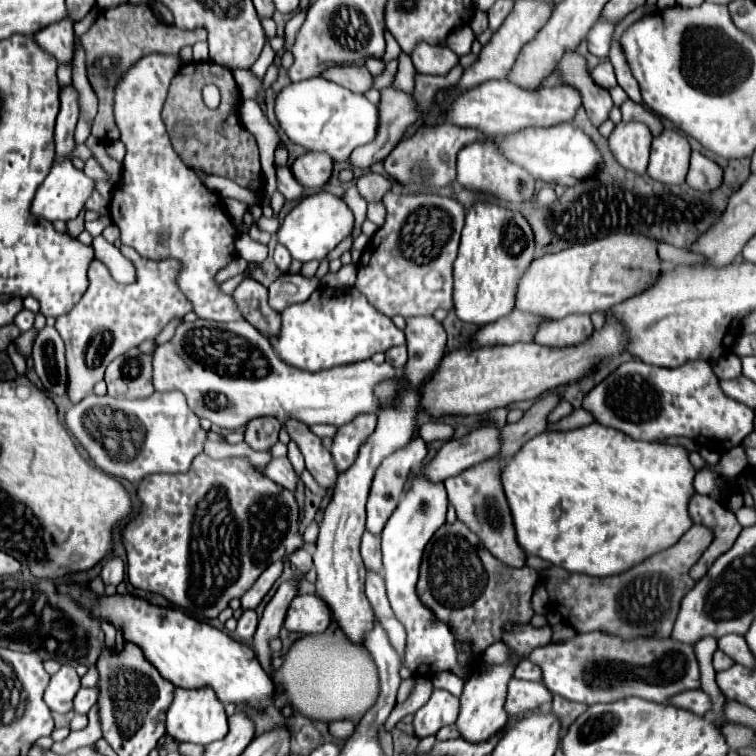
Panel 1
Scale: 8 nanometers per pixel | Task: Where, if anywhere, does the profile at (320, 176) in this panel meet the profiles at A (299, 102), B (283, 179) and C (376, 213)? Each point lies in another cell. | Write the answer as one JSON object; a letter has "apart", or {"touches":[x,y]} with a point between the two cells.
{"A":{"touches":[324,152]},"B":{"touches":[296,178]},"C":"apart"}

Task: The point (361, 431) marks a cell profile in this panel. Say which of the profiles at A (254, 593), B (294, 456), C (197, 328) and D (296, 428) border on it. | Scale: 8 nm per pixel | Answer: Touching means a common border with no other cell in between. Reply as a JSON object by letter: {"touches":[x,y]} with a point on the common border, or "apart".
{"A":"apart","B":"apart","C":{"touches":[355,416]},"D":{"touches":[333,461]}}

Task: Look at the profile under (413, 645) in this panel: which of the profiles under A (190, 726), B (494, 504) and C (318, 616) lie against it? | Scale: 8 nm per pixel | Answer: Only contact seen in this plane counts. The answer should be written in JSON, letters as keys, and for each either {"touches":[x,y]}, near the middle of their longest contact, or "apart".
{"A":"apart","B":{"touches":[446,493]},"C":"apart"}

